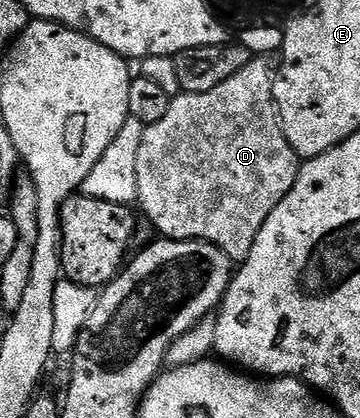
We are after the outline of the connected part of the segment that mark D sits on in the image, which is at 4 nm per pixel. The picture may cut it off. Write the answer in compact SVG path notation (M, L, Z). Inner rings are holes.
M253 56L252 61L246 63L246 67L242 67L242 71L238 71L238 75L234 75L232 78L226 79L226 83L214 87L214 91L202 91L201 93L181 91L175 94L165 117L158 119L158 123L144 127L142 143L138 146L138 187L134 197L135 200L140 200L141 210L139 209L139 212L141 214L144 212L152 220L152 225L160 232L157 234L161 238L170 241L205 241L226 251L226 255L233 263L242 263L250 255L250 251L258 239L258 231L262 231L262 223L266 223L266 219L270 219L270 211L274 211L274 207L278 207L278 203L282 203L282 199L286 199L290 187L294 187L294 179L298 179L298 171L302 164L294 147L290 147L290 143L286 139L284 128L280 122L280 112L274 99L277 65L278 61L275 56Z

